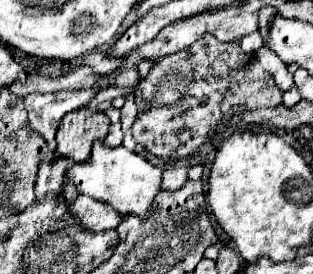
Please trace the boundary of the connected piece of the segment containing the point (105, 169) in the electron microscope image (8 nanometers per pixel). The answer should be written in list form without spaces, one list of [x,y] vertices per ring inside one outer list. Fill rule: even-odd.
[[[94,143],[90,159],[86,163],[74,163],[68,169],[68,177],[76,183],[82,195],[90,195],[106,205],[110,205],[120,215],[136,215],[140,219],[148,219],[158,209],[154,207],[154,197],[162,191],[162,169],[154,167],[148,159],[134,151],[126,151],[120,147],[106,147],[104,143]]]

